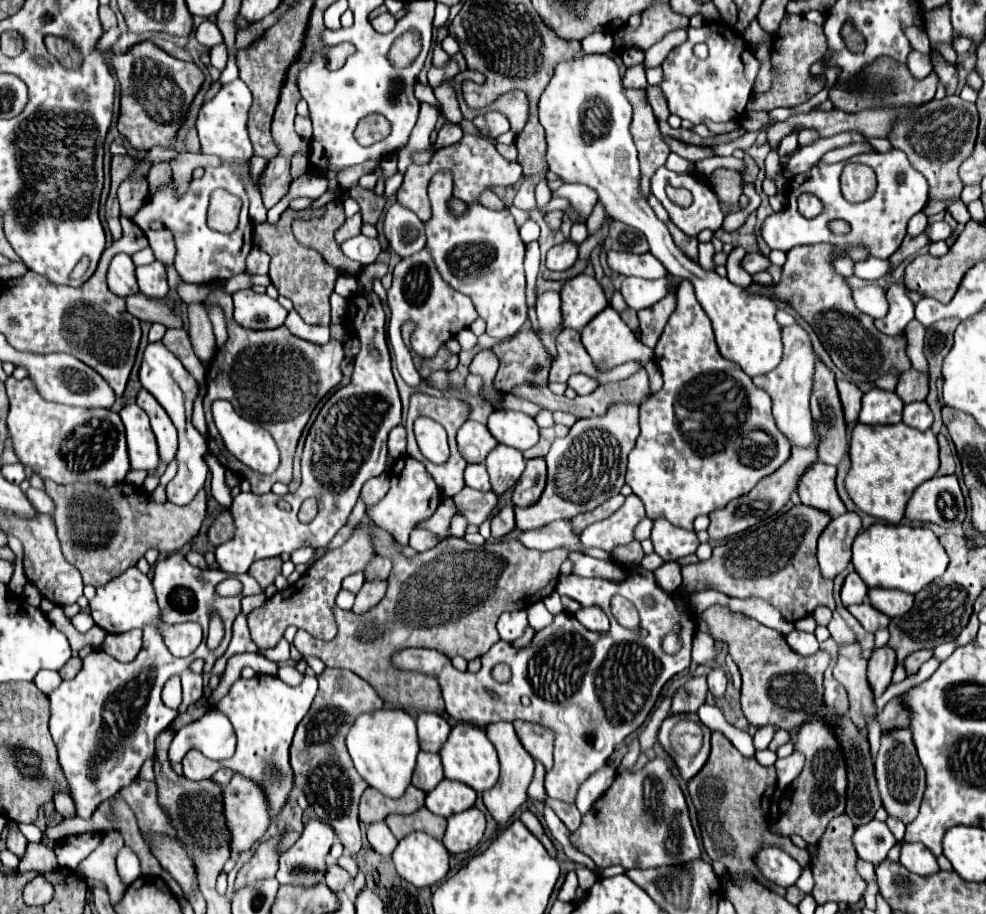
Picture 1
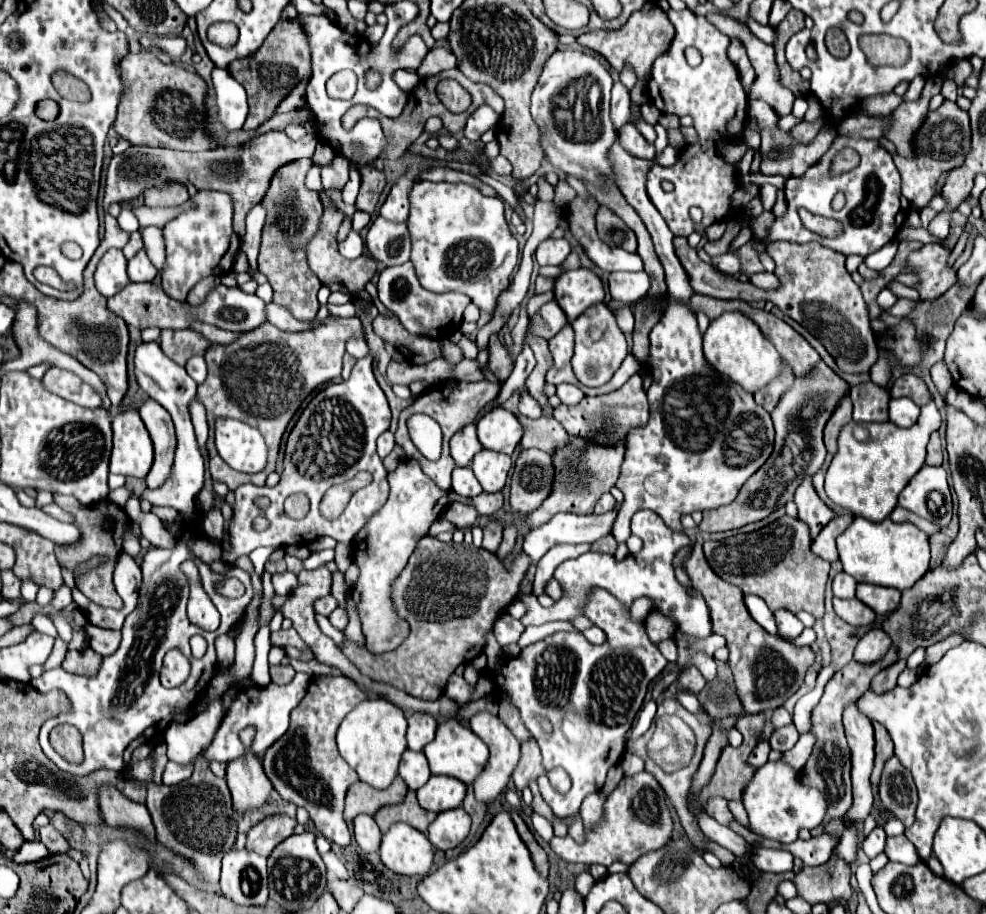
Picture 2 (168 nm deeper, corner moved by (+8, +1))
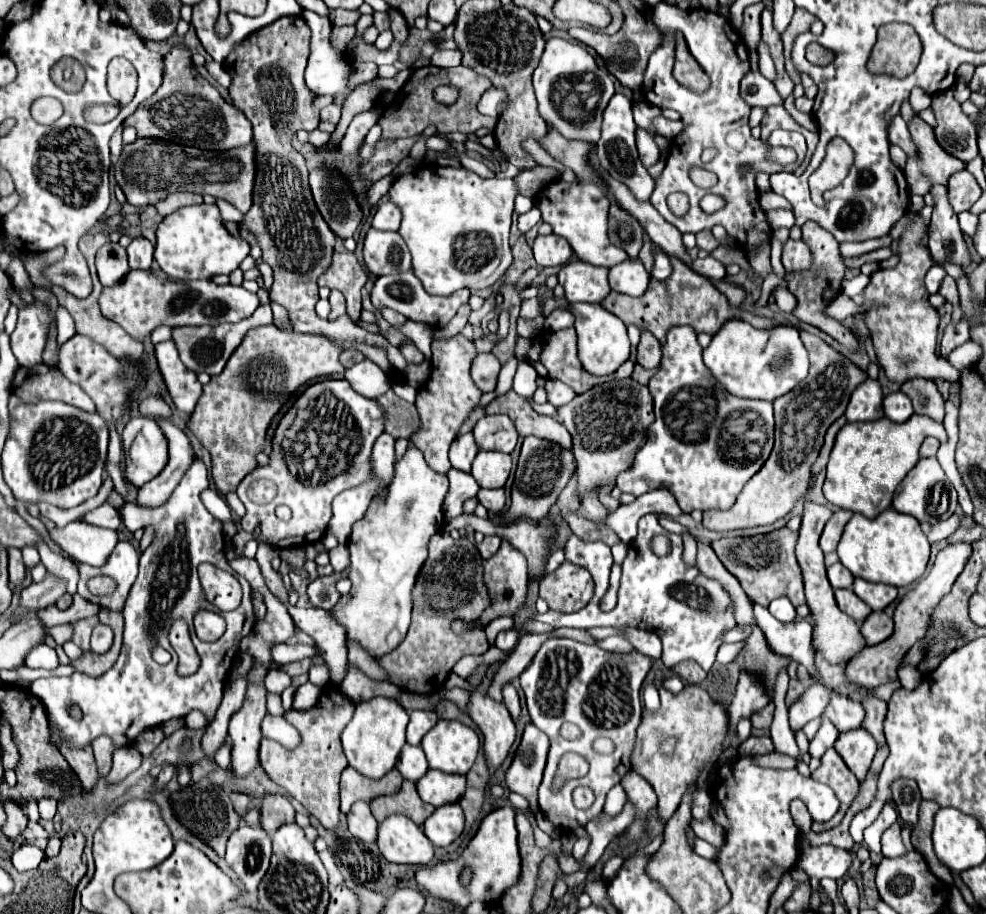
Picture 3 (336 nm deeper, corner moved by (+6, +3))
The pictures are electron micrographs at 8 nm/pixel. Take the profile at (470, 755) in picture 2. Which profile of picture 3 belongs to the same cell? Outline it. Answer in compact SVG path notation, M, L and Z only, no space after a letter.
M440 719L422 739L422 749L430 769L466 775L480 751L480 737L460 721Z

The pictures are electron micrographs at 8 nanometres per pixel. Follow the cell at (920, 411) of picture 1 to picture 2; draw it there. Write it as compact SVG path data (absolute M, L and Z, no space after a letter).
M892 399L890 401L890 421L898 427L910 427L916 423L920 415L920 407L916 407L910 399Z

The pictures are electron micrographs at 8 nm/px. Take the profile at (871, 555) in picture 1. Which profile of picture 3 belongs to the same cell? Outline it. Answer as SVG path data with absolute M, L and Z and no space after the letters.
M894 509L880 513L876 519L854 515L844 527L838 543L840 563L854 575L874 583L886 583L894 587L908 587L922 577L930 557L930 543L920 529L916 517L902 515Z

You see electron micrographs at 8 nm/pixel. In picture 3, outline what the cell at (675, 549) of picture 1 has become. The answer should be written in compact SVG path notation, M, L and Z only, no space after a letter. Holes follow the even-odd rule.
M646 515L638 523L638 535L632 541L632 547L622 563L622 581L618 589L618 605L612 611L602 611L600 601L608 591L608 573L610 573L610 559L608 551L602 547L602 541L586 543L572 535L564 545L566 561L584 567L590 571L594 579L594 597L590 603L576 611L576 613L560 613L548 609L546 613L532 613L534 621L548 623L552 627L576 627L576 629L590 629L590 627L640 627L646 631L656 633L662 639L662 663L666 667L674 667L680 661L696 661L704 671L710 671L716 661L716 651L722 643L722 633L734 627L734 615L730 609L728 595L714 583L712 591L700 591L694 585L698 577L696 567L686 567L682 561L682 537L676 533L666 531L658 523L658 515ZM664 535L670 541L670 553L660 557L652 551L652 539ZM716 589L716 591L714 591Z

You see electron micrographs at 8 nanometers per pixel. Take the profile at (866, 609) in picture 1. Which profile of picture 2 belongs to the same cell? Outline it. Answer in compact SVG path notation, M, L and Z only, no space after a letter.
M834 597L834 611L840 619L844 619L846 623L854 625L854 627L862 627L862 625L872 625L876 619L876 613L864 605L860 599L838 599Z

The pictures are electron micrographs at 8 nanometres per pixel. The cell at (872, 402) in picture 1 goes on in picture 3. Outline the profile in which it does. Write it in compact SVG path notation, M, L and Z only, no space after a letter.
M866 379L864 383L860 383L848 403L846 409L846 417L848 421L876 421L884 417L884 409L882 409L882 387L876 379Z

